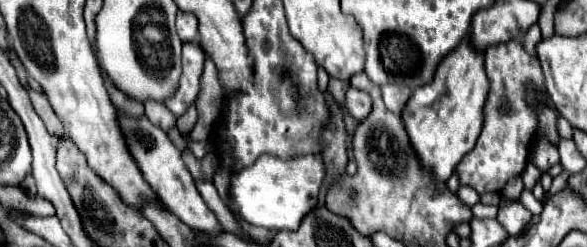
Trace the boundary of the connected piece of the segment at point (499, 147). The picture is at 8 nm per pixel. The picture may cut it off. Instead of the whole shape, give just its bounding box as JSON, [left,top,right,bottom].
[455,40,543,194]

